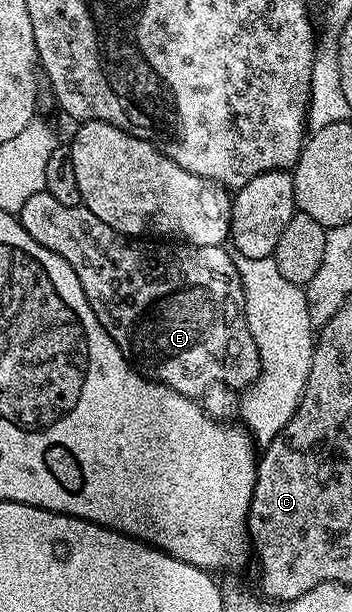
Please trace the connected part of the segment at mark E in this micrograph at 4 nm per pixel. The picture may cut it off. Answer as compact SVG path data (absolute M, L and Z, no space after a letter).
M46 192L31 195L31 199L27 199L27 203L23 203L19 220L23 228L27 231L27 235L31 235L31 239L35 239L35 243L39 243L43 247L55 251L69 264L71 271L75 271L75 275L83 287L83 295L87 295L87 303L91 307L91 311L95 311L99 323L107 331L107 335L111 335L111 339L119 347L121 354L128 359L129 364L138 373L142 373L144 377L149 378L151 381L158 381L160 385L166 385L183 395L197 399L200 398L201 392L205 388L216 381L227 384L238 391L244 391L261 374L259 347L255 347L255 339L251 335L249 324L243 315L245 296L243 295L243 287L241 286L241 276L237 270L237 262L234 254L228 248L220 245L203 247L202 245L190 245L188 243L166 244L161 239L134 239L132 236L115 231L107 223L103 223L103 219L99 219L99 215L95 215L89 209L86 209L84 204L64 205L63 203L59 203L59 199L55 199L51 194Z

